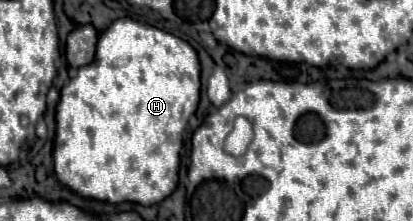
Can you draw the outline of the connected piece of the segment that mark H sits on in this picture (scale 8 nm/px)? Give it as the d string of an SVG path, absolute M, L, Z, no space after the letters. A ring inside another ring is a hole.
M131 17L115 19L101 33L95 61L79 67L77 77L61 89L61 101L57 105L57 141L53 149L55 173L61 183L83 197L109 203L133 201L153 205L169 197L179 183L183 131L199 105L199 75L199 55L187 41L157 27L133 21Z

